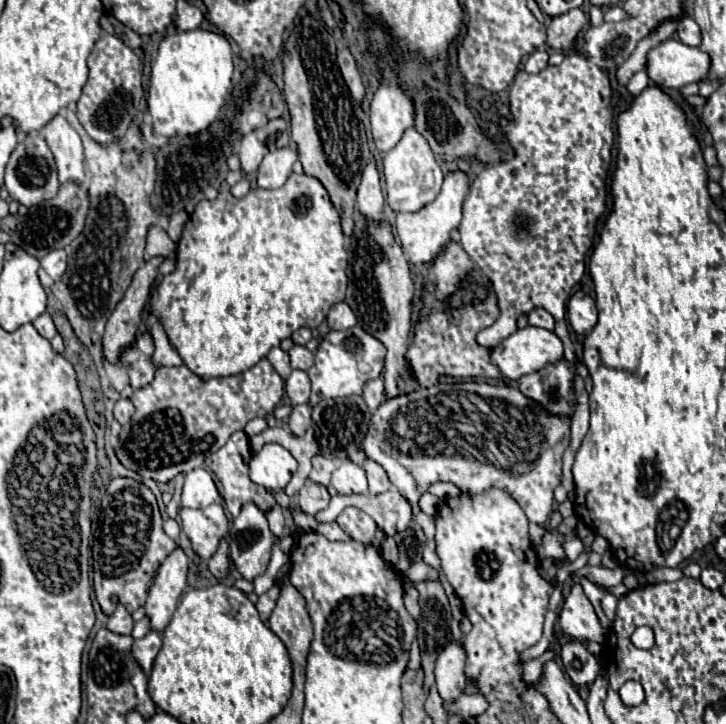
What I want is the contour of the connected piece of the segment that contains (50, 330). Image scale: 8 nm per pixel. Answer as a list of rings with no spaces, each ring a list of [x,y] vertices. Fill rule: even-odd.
[[[48,313],[40,315],[40,319],[36,319],[32,325],[34,325],[34,329],[36,329],[42,337],[46,337],[48,341],[52,341],[52,337],[56,335],[56,327],[54,327],[54,323],[52,323],[52,319],[50,319]]]

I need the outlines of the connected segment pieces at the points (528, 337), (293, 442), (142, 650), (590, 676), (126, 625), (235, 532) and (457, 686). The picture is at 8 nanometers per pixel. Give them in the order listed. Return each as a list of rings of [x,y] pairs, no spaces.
[[[528,325],[504,339],[490,353],[490,359],[492,365],[500,369],[502,377],[518,381],[522,375],[562,359],[562,341],[552,331]]]
[[[268,427],[268,429],[264,429],[262,435],[254,435],[250,439],[252,451],[258,453],[270,441],[280,443],[282,447],[286,447],[294,455],[294,459],[298,461],[298,471],[292,477],[292,483],[286,487],[286,493],[292,495],[292,493],[296,493],[302,487],[304,479],[310,475],[310,471],[312,471],[312,457],[320,455],[320,447],[316,437],[314,437],[314,429],[309,429],[302,437],[296,437],[284,427]]]
[[[150,631],[146,637],[134,641],[134,645],[132,645],[132,657],[138,661],[138,665],[142,667],[142,671],[146,675],[152,671],[152,665],[160,651],[160,645],[162,645],[162,637],[154,631]]]
[[[568,643],[568,647],[562,647],[562,665],[564,673],[570,677],[570,681],[576,687],[588,687],[596,675],[600,673],[600,663],[598,659],[584,649],[582,643]]]
[[[118,605],[118,609],[114,611],[114,615],[108,619],[106,627],[112,633],[118,633],[118,635],[130,635],[130,631],[134,627],[134,621],[132,621],[132,615],[126,611],[126,607]]]
[[[246,503],[232,525],[228,539],[230,559],[242,577],[252,581],[266,571],[270,561],[272,533],[268,529],[266,513],[258,505]]]
[[[450,643],[436,661],[436,685],[438,693],[446,703],[454,703],[466,689],[464,675],[464,649],[458,643]]]

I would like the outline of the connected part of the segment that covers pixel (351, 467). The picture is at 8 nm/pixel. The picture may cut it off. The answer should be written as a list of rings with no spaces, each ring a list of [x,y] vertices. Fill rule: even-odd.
[[[346,461],[332,473],[332,487],[340,495],[352,495],[352,493],[368,493],[368,481],[366,473],[360,465]]]

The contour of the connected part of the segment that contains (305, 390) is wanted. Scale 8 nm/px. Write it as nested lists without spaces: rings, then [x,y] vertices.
[[[294,369],[292,375],[286,379],[286,395],[290,397],[292,405],[298,405],[298,403],[308,403],[310,399],[310,379],[308,379],[308,373],[306,371],[300,371],[300,369]]]

